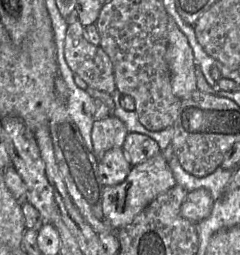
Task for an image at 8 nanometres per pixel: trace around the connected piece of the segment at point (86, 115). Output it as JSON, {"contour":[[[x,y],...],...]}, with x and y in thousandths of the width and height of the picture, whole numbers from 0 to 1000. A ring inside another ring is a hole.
{"contour":[[[246,192],[242,294],[263,306],[283,345],[283,384],[271,396],[275,439],[325,498],[350,557],[388,600],[383,498],[396,471],[392,388],[308,322],[313,290],[283,259],[263,192]]]}

